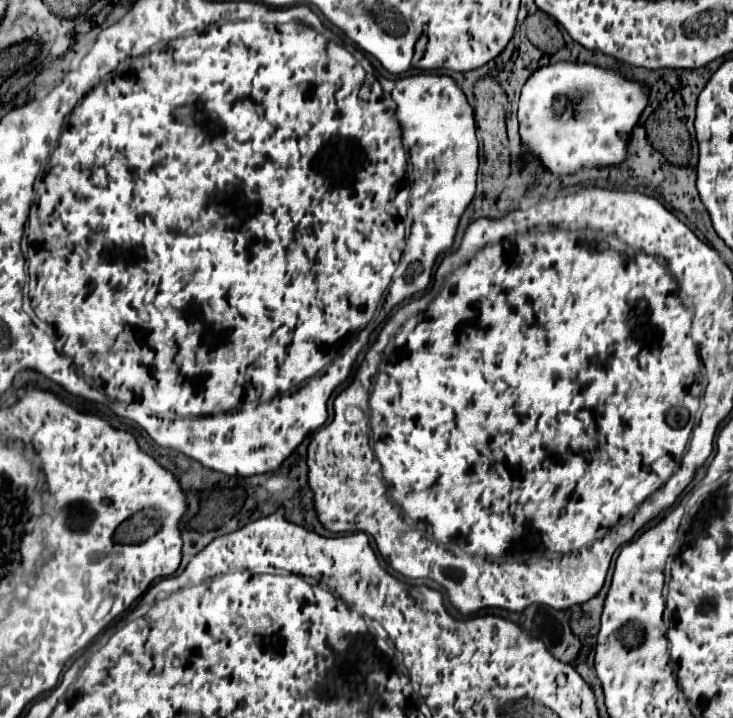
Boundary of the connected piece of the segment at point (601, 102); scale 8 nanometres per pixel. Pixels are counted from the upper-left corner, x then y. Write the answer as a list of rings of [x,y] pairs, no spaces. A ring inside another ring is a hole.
[[[557,61],[539,67],[527,79],[519,99],[519,135],[525,153],[535,155],[545,171],[557,177],[575,175],[581,169],[609,169],[619,167],[629,157],[629,135],[637,127],[641,113],[649,105],[649,85],[637,79],[625,79],[619,71],[603,69],[589,63]]]

